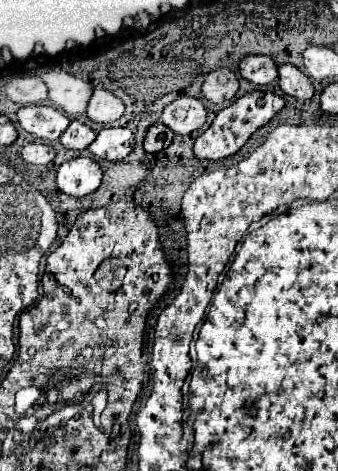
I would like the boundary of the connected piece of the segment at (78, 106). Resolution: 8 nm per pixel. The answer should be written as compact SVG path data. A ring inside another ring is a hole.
M45 72L41 74L43 82L47 84L49 90L49 100L53 106L63 108L63 112L67 114L83 114L87 100L91 96L91 86L87 82L83 82L81 78L75 78L67 72Z

